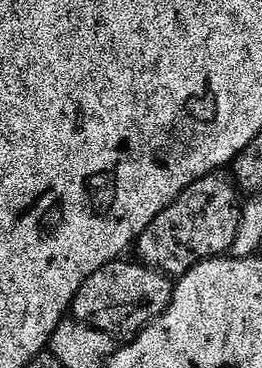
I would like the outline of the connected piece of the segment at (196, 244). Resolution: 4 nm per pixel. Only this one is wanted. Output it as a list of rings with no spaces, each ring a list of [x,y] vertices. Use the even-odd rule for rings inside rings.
[[[209,173],[203,179],[191,183],[191,187],[187,187],[179,195],[179,199],[175,199],[175,203],[171,203],[166,209],[159,211],[159,215],[155,215],[155,219],[151,219],[151,223],[143,231],[143,235],[138,237],[135,242],[135,253],[138,253],[136,256],[150,269],[156,269],[157,272],[164,273],[170,279],[179,279],[201,261],[224,257],[232,250],[235,231],[239,229],[242,202],[237,201],[239,190],[236,184],[228,176],[225,176],[226,178],[221,176],[225,175]]]

